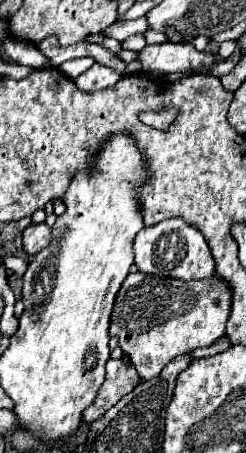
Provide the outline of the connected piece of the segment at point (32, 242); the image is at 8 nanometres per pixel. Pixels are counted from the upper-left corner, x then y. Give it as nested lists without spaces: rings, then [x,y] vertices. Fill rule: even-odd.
[[[46,223],[28,225],[26,231],[22,233],[22,249],[26,253],[32,253],[32,255],[46,249],[46,245],[50,245],[50,241],[52,241],[52,231]]]

